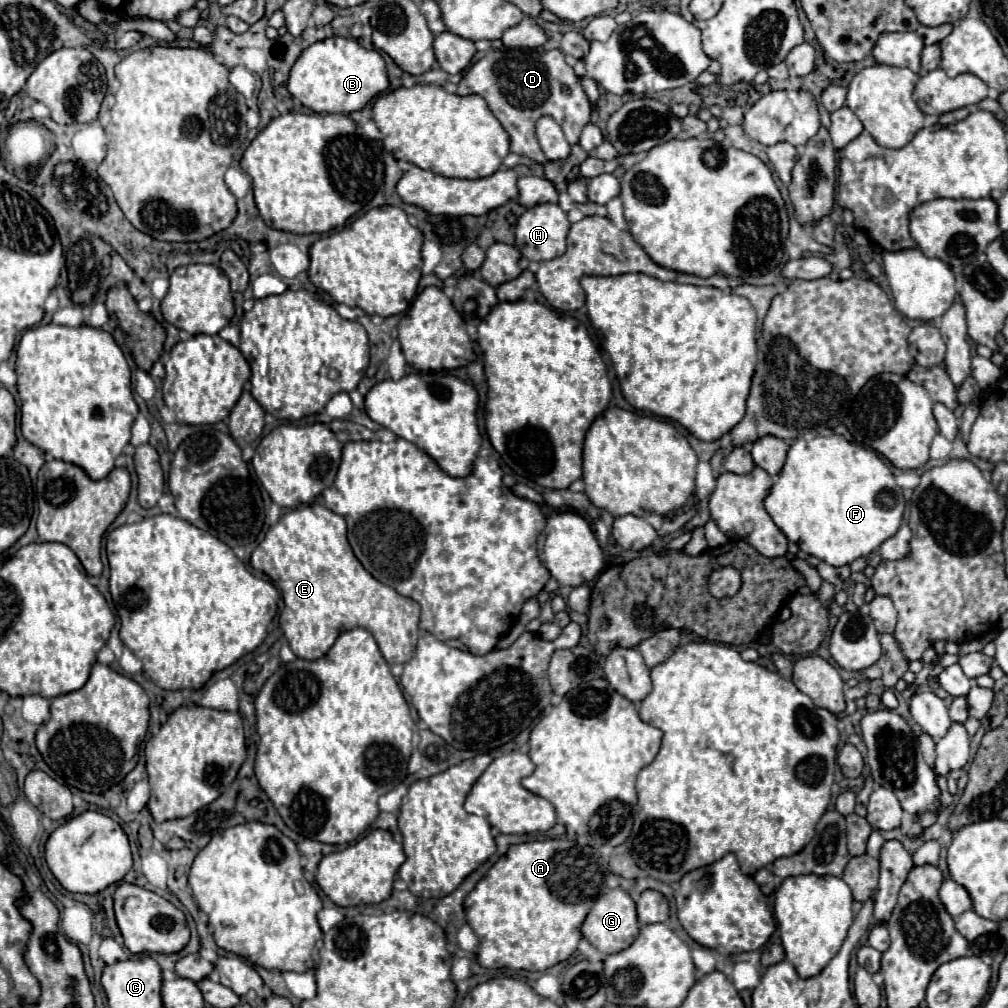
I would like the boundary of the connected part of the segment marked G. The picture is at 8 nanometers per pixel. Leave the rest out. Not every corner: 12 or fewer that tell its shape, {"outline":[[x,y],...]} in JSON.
{"outline":[[621,888],[597,898],[581,932],[603,954],[633,944],[635,902]]}

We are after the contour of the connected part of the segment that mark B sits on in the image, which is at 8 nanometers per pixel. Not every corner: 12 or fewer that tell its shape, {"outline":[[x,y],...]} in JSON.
{"outline":[[307,46],[289,92],[317,114],[361,110],[389,88],[377,50]]}

